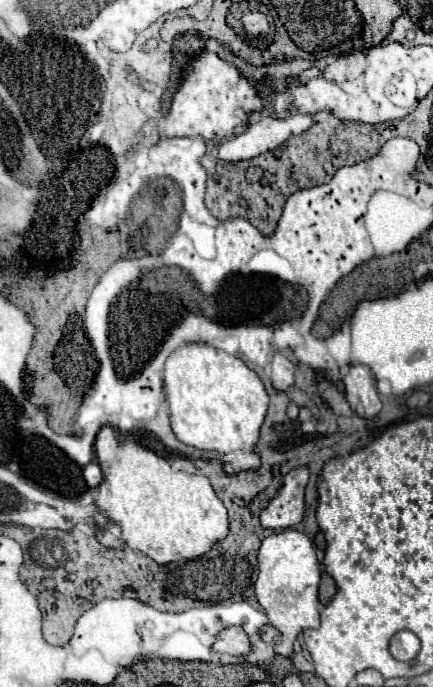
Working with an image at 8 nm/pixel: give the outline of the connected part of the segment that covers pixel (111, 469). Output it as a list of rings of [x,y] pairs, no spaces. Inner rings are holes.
[[[103,426],[95,440],[95,458],[103,472],[103,482],[95,488],[95,508],[111,518],[111,522],[120,530],[120,540],[131,550],[143,552],[153,558],[157,564],[169,564],[179,560],[193,560],[211,550],[211,546],[223,540],[229,532],[227,510],[223,502],[213,492],[209,480],[201,474],[187,474],[173,470],[171,464],[157,456],[153,450],[141,446],[131,436],[119,434],[111,426]]]

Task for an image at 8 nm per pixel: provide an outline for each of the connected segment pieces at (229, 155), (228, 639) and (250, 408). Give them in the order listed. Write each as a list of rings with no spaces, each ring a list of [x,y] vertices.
[[[263,112],[257,122],[249,124],[247,130],[241,136],[235,136],[227,142],[219,144],[219,158],[225,162],[237,162],[237,160],[249,160],[277,148],[283,144],[289,136],[301,134],[307,130],[317,116],[305,116],[305,114],[295,114],[285,120],[271,118],[269,112]]]
[[[229,626],[227,630],[219,632],[219,638],[215,638],[213,650],[233,656],[245,656],[249,654],[249,636],[239,626]]]
[[[203,342],[185,344],[179,350],[175,350],[165,362],[165,390],[169,398],[171,428],[181,442],[201,450],[221,452],[221,460],[225,462],[225,472],[229,474],[235,474],[239,470],[259,468],[259,456],[253,452],[253,446],[259,438],[259,428],[267,412],[269,396],[257,372],[251,370],[241,358],[227,354],[225,350],[217,350],[211,344]]]

